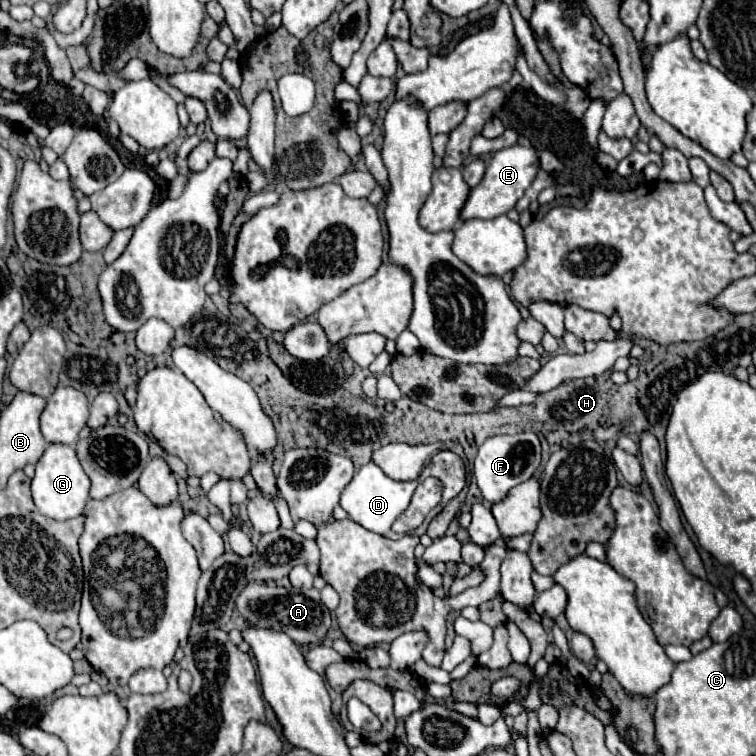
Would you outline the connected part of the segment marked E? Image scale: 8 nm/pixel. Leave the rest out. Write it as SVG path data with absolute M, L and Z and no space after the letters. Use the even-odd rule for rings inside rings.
M513 145L513 147L505 147L497 153L493 153L485 177L481 179L481 183L477 187L471 189L463 209L461 209L461 221L469 221L469 219L495 219L499 215L505 215L509 209L515 207L515 203L523 197L525 189L531 185L531 181L535 179L535 173L539 169L539 159L533 147L523 147L523 145Z

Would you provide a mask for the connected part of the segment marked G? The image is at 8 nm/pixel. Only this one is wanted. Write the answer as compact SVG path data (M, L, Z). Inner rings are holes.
M51 443L45 453L41 455L41 459L37 461L35 467L35 477L31 481L31 491L33 491L33 501L37 505L37 509L57 521L65 521L71 517L77 517L83 513L85 503L89 501L89 477L85 475L77 453L71 445L65 443Z

